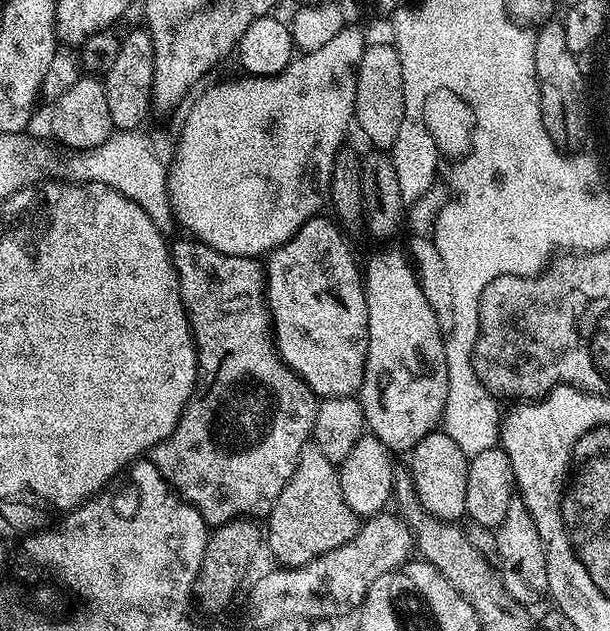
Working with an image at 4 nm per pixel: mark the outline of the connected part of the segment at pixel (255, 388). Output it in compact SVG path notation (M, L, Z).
M196 240L189 242L173 242L171 253L173 255L173 266L177 269L177 276L181 283L181 299L185 305L185 315L189 317L189 327L193 333L193 342L197 346L197 365L199 377L197 389L189 403L185 405L185 411L181 414L181 422L171 432L171 436L165 442L159 442L151 451L151 461L159 468L159 472L165 481L185 499L186 503L197 507L197 510L205 517L210 527L216 528L233 522L237 518L249 518L257 516L257 513L268 511L276 502L283 488L291 480L291 476L297 467L297 461L301 450L312 439L313 425L317 419L317 408L319 399L313 390L297 374L294 374L285 365L281 354L277 351L277 344L273 336L273 327L269 317L267 305L267 274L262 263L255 258L244 258L243 256L223 255L212 250L209 246Z

